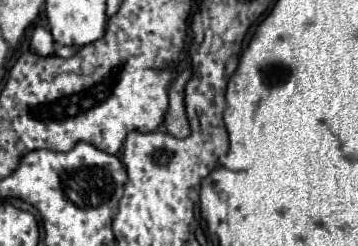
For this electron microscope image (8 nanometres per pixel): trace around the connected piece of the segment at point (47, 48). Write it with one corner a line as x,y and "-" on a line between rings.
35,27
33,31
33,37
31,37
31,51
35,55
41,55
41,57
47,57
53,53
53,37
51,37
51,31
45,29
45,27

